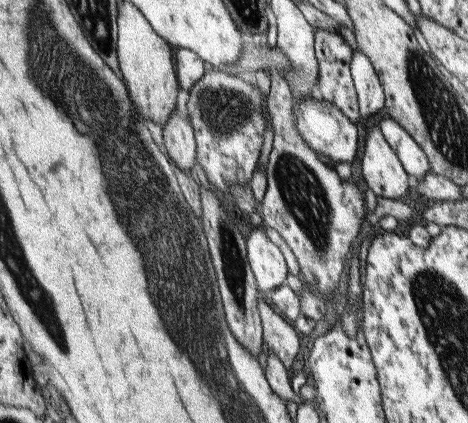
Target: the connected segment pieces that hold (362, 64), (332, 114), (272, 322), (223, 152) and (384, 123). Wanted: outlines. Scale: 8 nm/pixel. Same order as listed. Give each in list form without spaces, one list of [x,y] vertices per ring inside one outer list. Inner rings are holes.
[[[353,52],[353,58],[349,62],[351,78],[357,94],[357,106],[359,106],[359,118],[367,118],[375,114],[377,110],[385,108],[385,94],[381,88],[381,82],[369,64],[369,60],[363,56],[363,52]]]
[[[317,96],[311,100],[303,100],[295,108],[295,124],[301,134],[301,138],[315,150],[315,154],[323,160],[329,160],[333,164],[351,164],[357,154],[357,128],[355,124],[345,118],[337,108],[331,104],[321,102]]]
[[[261,298],[257,300],[257,310],[261,316],[263,342],[275,352],[275,356],[279,356],[285,370],[289,370],[299,346],[295,328],[291,328],[279,314],[275,314],[271,306],[267,306]]]
[[[223,72],[203,74],[203,78],[183,94],[185,114],[193,126],[193,136],[197,144],[197,162],[205,172],[215,192],[227,192],[227,180],[249,182],[259,160],[261,134],[263,134],[263,110],[259,108],[257,86],[251,88],[237,76],[227,76]]]
[[[387,118],[381,120],[379,130],[387,140],[387,144],[391,146],[391,150],[395,152],[395,156],[399,158],[403,170],[409,176],[417,178],[417,182],[421,182],[423,176],[429,174],[429,160],[423,148],[419,148],[419,144],[395,120],[387,120]]]

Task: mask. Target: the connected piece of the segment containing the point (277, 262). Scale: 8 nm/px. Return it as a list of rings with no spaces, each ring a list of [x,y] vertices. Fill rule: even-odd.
[[[251,226],[245,238],[245,248],[247,248],[245,254],[247,264],[251,268],[257,292],[261,296],[285,284],[285,276],[287,276],[285,256],[279,250],[279,246],[275,246],[259,226]]]

